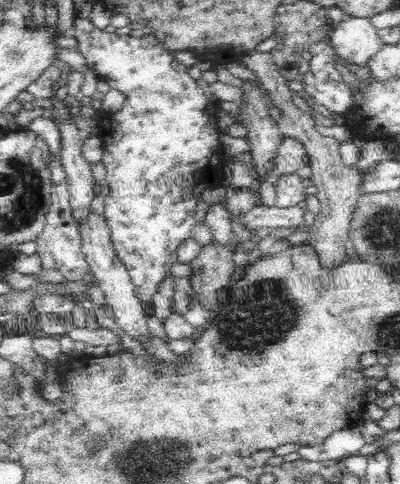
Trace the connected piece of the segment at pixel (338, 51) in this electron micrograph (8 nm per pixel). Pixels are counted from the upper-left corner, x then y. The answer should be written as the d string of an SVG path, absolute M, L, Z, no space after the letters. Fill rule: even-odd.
M346 17L332 31L332 56L349 68L367 66L384 47L369 18Z

